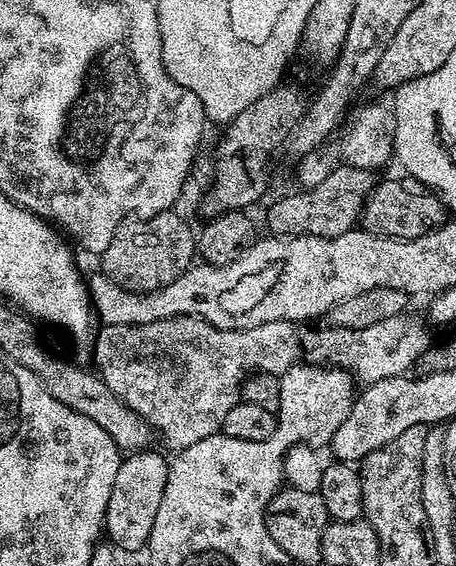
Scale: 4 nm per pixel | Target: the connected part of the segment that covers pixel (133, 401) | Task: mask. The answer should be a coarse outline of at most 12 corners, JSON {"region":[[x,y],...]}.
{"region":[[197,315],[106,325],[102,380],[173,449],[219,434],[247,375],[295,363],[359,384],[432,342],[364,329]]}

